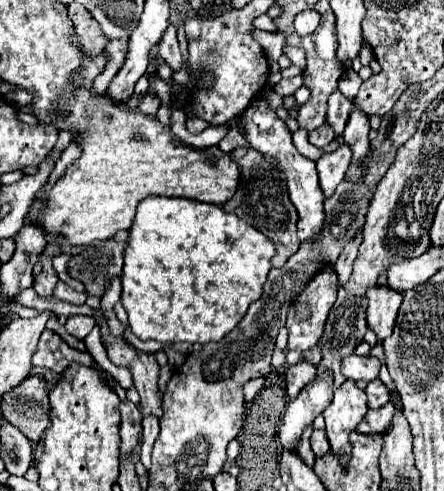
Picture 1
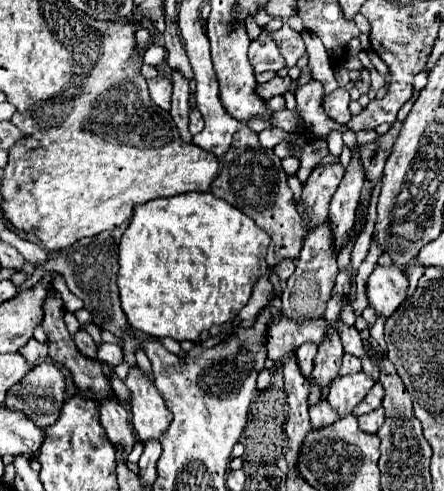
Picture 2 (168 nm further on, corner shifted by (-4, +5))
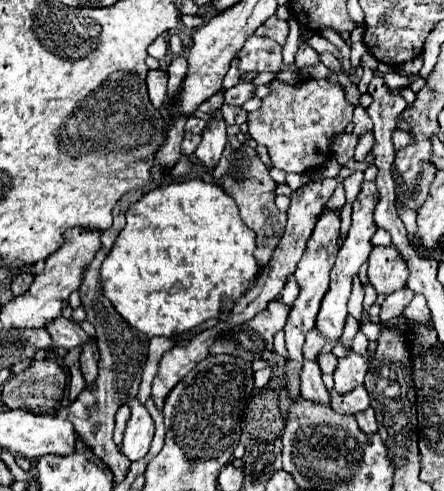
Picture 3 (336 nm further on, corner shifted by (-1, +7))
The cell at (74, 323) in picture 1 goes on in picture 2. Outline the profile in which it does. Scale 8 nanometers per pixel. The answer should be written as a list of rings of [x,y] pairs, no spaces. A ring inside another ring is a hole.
[[[79,328],[75,332],[75,338],[73,340],[75,340],[75,344],[77,344],[77,348],[79,348],[81,354],[85,354],[89,358],[97,358],[97,346],[95,346],[95,342],[91,340],[91,336],[83,328]]]

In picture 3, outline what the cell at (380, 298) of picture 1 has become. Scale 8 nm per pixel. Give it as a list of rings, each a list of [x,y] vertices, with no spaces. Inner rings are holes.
[[[374,246],[368,260],[368,278],[378,294],[392,294],[406,286],[408,268],[396,246]]]

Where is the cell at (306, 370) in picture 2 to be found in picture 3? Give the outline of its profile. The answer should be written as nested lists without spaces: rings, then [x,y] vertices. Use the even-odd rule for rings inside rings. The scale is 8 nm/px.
[[[312,328],[308,334],[306,334],[306,342],[304,342],[304,356],[314,360],[318,356],[318,352],[322,350],[322,346],[326,344],[326,340],[320,336],[318,328]]]

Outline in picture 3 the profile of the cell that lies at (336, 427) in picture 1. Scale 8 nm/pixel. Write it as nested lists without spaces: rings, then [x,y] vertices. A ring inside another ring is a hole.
[[[350,352],[348,356],[338,360],[338,366],[334,370],[334,382],[336,392],[350,392],[356,386],[364,384],[364,376],[368,372],[368,360],[356,352]]]

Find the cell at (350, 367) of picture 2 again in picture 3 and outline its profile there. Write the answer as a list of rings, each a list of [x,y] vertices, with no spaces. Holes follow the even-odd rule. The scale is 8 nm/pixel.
[[[320,352],[318,358],[316,358],[316,362],[318,362],[318,366],[320,366],[320,370],[322,370],[324,374],[334,374],[334,368],[336,368],[336,364],[338,364],[338,358],[336,358],[334,354],[324,354],[324,352]]]

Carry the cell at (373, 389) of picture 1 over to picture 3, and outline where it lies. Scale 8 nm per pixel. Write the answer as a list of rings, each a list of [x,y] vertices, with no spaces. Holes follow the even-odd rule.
[[[358,386],[346,394],[336,394],[336,390],[330,392],[330,408],[338,414],[358,414],[364,412],[370,406],[370,398],[364,386]]]

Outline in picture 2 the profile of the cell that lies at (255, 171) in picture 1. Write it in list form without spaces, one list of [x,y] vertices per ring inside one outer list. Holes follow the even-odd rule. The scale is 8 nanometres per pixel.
[[[239,126],[229,150],[221,156],[221,174],[217,176],[217,182],[213,182],[211,192],[253,218],[253,222],[271,236],[267,252],[269,266],[277,266],[287,258],[297,258],[305,236],[303,220],[293,200],[293,192],[287,186],[287,174],[281,168],[281,160],[273,154],[273,150],[259,144],[257,132],[247,126]]]

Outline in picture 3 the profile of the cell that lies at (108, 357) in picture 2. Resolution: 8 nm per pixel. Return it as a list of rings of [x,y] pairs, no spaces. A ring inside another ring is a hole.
[[[58,316],[56,320],[46,322],[46,330],[50,332],[54,346],[62,346],[66,350],[76,348],[82,342],[92,342],[97,345],[96,339],[90,337],[78,324],[72,324],[68,318]]]

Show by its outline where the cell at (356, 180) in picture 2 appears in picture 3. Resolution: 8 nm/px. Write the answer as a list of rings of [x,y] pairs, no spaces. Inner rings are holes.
[[[324,210],[322,216],[316,222],[316,228],[314,228],[312,236],[308,238],[304,256],[298,262],[298,268],[294,272],[296,280],[298,280],[298,286],[300,286],[300,294],[298,294],[298,298],[296,298],[292,310],[290,310],[288,322],[284,326],[286,348],[290,352],[290,360],[284,366],[284,374],[286,374],[290,396],[300,396],[300,392],[298,392],[298,368],[300,368],[300,364],[304,360],[302,344],[304,344],[306,332],[310,328],[314,328],[314,324],[316,324],[316,314],[320,310],[320,302],[322,302],[322,298],[324,298],[324,294],[328,292],[328,286],[330,286],[330,270],[332,270],[336,254],[338,254],[338,234],[340,234],[340,216],[338,216],[338,212]]]

